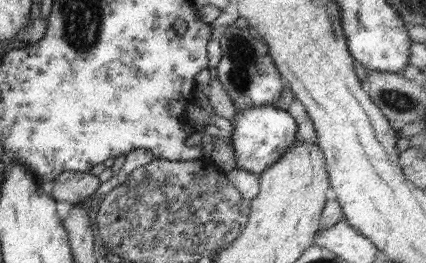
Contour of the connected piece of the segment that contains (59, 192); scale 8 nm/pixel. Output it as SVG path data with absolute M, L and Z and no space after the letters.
M62 172L54 179L52 198L57 202L68 201L76 204L87 200L100 187L100 179L96 172Z

